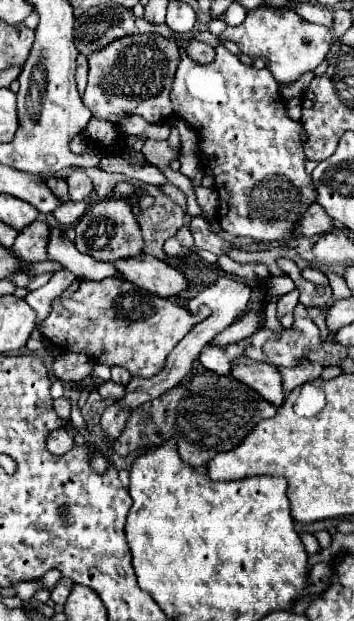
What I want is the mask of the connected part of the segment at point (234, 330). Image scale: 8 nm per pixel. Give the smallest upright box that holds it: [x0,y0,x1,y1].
[210,312,262,346]

